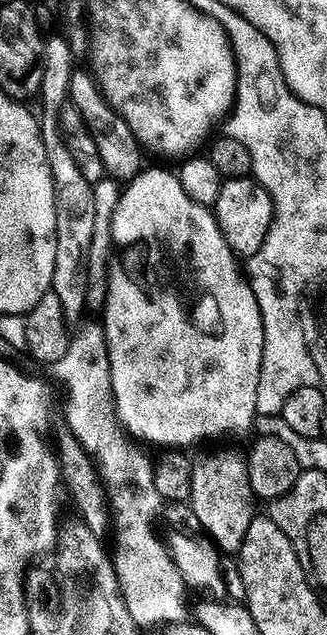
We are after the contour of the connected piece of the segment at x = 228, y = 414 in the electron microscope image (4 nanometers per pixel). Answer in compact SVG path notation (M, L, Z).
M145 167L122 188L121 198L115 207L111 223L111 235L115 256L109 263L103 328L105 343L109 348L113 402L117 405L117 416L125 426L126 432L138 442L150 441L153 445L165 445L161 447L168 447L173 451L185 451L188 450L188 445L197 445L200 441L213 441L216 437L241 437L245 432L249 433L254 428L254 421L258 416L259 371L265 348L263 319L260 317L259 303L256 302L252 287L249 285L249 278L243 272L237 254L227 243L227 239L223 239L216 216L206 206L195 203L195 199L191 199L187 191L183 191L176 172L168 173L165 169Z

